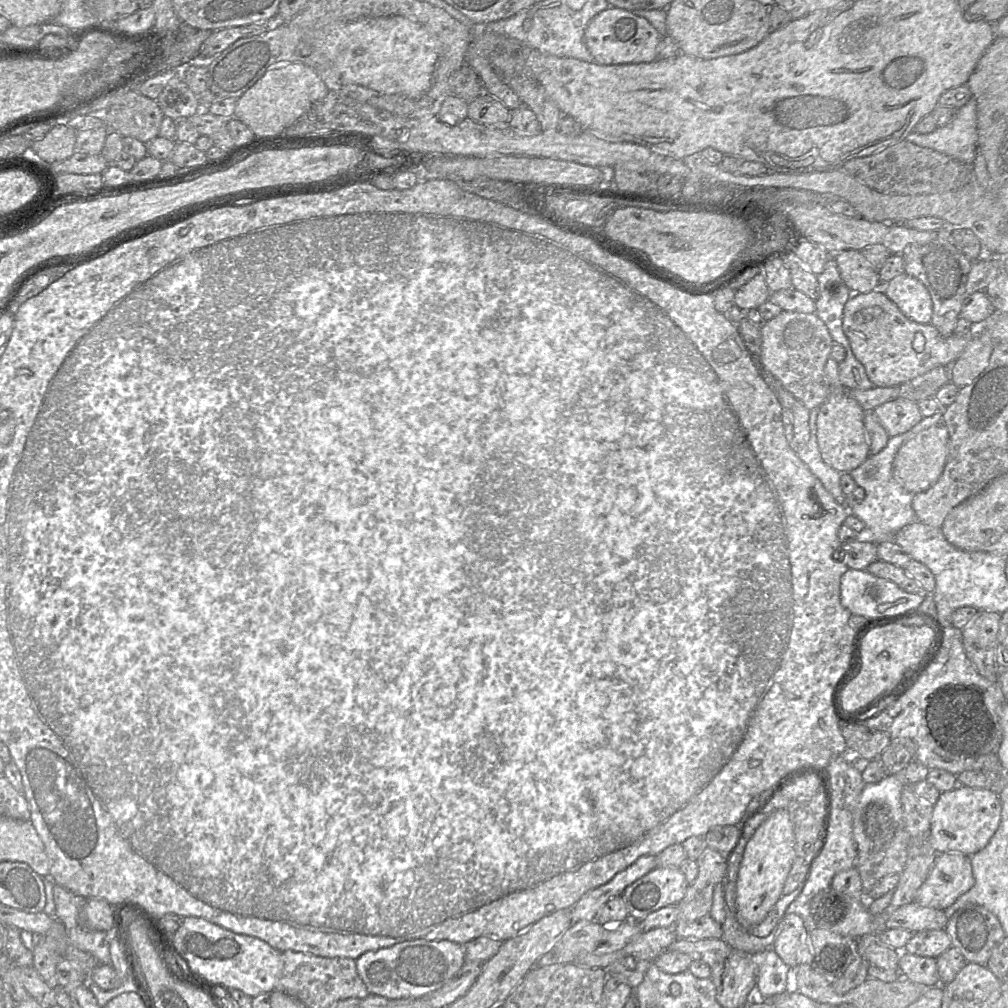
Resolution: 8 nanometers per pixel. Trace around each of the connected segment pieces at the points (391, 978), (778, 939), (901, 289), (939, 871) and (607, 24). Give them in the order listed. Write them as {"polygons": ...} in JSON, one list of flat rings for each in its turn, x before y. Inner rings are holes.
{"polygons":[[[415,940,368,951,355,960,370,995,386,999,420,998,449,981,465,962,465,945,449,940]],[[786,913,779,923,772,950,791,969,812,965,813,952,809,932,802,918,795,913]],[[904,272,880,287,908,319,920,324,931,323,933,302,920,280]],[[936,854,931,870,917,890,914,902,944,911,975,884,969,856]],[[608,6,598,13,587,25,584,41,594,58,600,65,650,63,658,59,658,47,661,35,651,23,622,8]]]}

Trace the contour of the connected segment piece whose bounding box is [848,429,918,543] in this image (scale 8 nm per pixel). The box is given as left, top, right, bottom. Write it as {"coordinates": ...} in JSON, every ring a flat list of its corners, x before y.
{"coordinates":[[910,429,906,433,890,437,887,445,879,453,869,455,861,465,849,472,857,486,865,490,865,498,854,507,848,508,849,514,863,521,865,536,874,543,893,541,900,529,917,520,912,508,914,494,905,490,893,477,893,461,899,448,916,434,918,433,912,433]]}

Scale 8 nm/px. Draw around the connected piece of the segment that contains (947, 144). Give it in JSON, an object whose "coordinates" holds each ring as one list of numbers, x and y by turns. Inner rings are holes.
{"coordinates":[[971,97,965,105,958,108,957,116,950,123,927,134,912,131,905,139,972,165,976,156,977,138,976,101]]}

